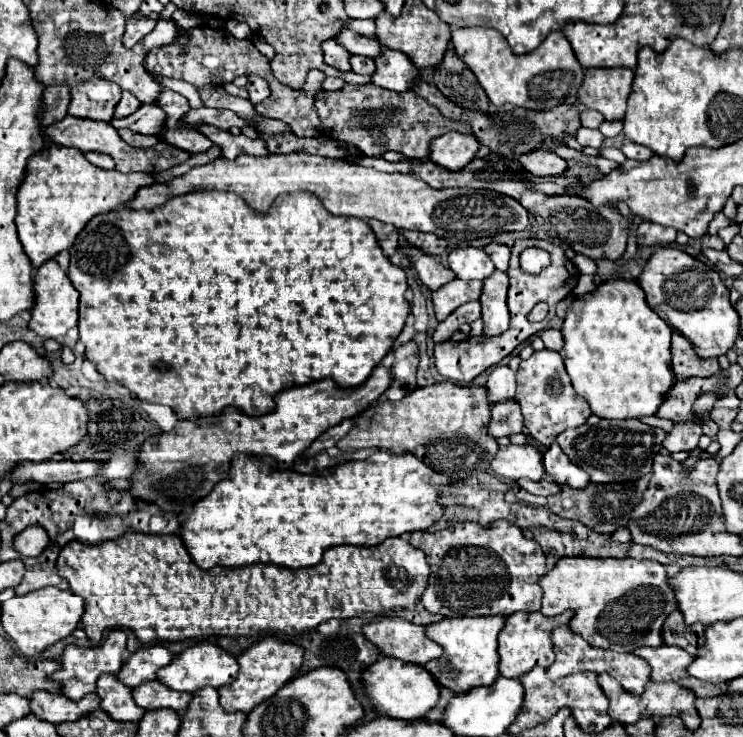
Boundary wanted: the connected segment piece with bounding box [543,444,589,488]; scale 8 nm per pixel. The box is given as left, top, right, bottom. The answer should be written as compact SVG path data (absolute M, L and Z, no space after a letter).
M553 444L543 454L543 466L547 474L551 476L551 480L557 484L567 484L571 488L583 488L589 484L585 470L579 470L575 464L571 464L557 444Z

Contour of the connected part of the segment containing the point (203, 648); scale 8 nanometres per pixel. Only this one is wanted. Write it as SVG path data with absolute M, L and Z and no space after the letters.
M199 642L199 644L183 650L179 656L175 656L171 660L171 664L163 666L157 672L157 680L161 684L165 684L167 688L177 690L177 692L195 692L195 690L201 690L205 686L221 688L225 684L231 684L239 674L237 668L239 668L239 664L229 652L225 652L223 648L219 648L211 642Z

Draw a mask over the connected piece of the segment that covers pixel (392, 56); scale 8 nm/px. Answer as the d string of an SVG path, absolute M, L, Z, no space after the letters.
M383 46L383 58L375 58L377 70L371 76L373 84L393 90L393 92L407 92L419 80L417 66L409 60L407 54L395 52Z

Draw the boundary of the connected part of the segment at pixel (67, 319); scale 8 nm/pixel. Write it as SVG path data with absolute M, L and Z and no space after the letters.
M47 260L43 266L37 268L33 288L35 288L35 306L31 310L29 328L43 338L63 338L69 328L77 326L79 292L73 288L67 272L55 260Z

